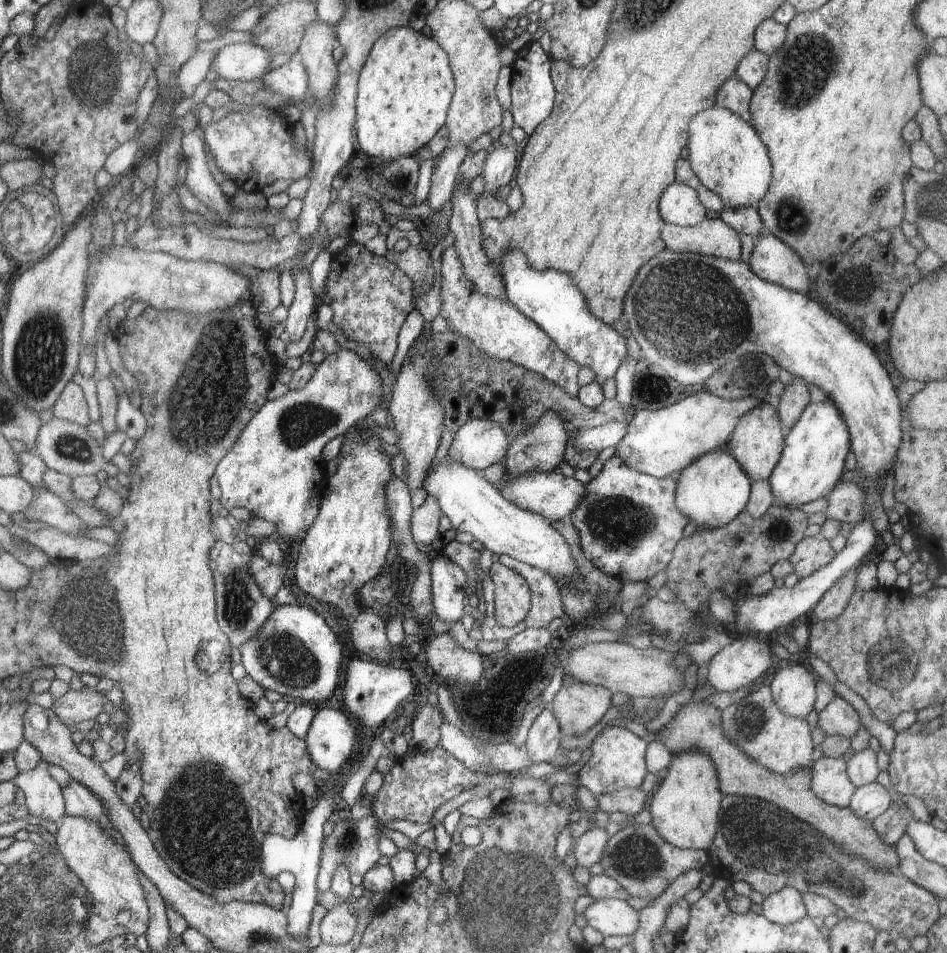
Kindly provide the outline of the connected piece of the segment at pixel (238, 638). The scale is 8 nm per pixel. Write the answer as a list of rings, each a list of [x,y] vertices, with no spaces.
[[[223,543],[216,558],[215,601],[217,621],[232,646],[239,647],[250,640],[269,619],[275,604],[260,590],[249,571],[250,558],[240,554],[232,545]]]

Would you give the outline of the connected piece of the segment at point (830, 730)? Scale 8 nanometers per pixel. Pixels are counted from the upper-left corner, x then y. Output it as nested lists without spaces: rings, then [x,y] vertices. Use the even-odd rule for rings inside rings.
[[[836,696],[818,716],[817,726],[827,736],[840,735],[851,740],[861,725],[856,710],[840,696]]]

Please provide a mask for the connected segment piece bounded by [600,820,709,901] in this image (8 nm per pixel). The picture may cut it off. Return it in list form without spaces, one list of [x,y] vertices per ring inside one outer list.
[[[632,820],[624,824],[605,846],[601,865],[605,875],[623,886],[631,897],[638,896],[652,901],[666,890],[683,872],[704,869],[709,854],[700,849],[681,849],[668,844],[651,825],[637,825]]]

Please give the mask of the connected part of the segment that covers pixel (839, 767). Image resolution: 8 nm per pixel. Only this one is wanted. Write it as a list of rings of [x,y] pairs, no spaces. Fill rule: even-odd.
[[[821,757],[811,768],[812,792],[824,802],[839,807],[848,807],[856,790],[847,775],[847,762],[842,757]]]

